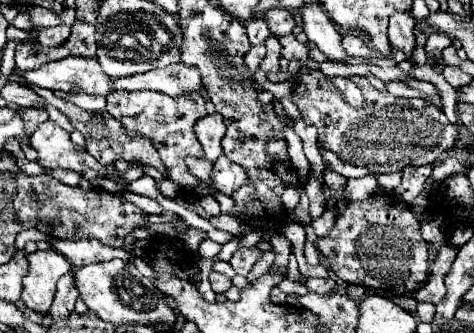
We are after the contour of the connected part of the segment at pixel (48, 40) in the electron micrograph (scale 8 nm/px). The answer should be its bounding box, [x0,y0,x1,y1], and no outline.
[37,26,69,46]

